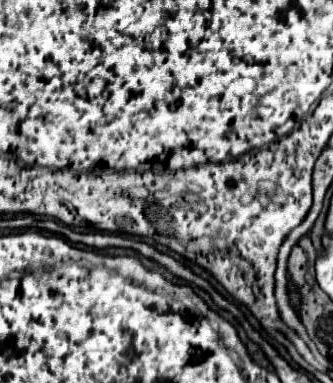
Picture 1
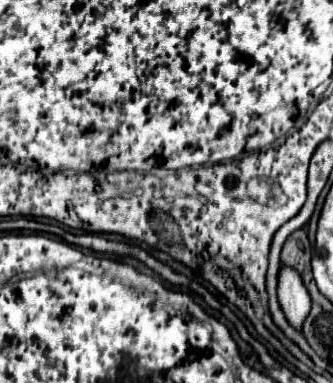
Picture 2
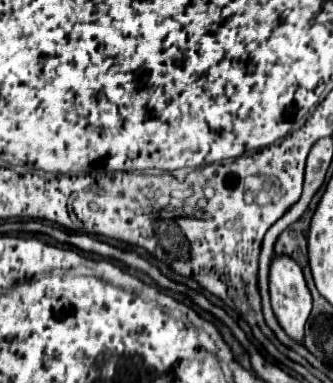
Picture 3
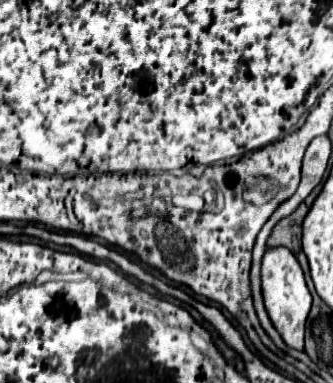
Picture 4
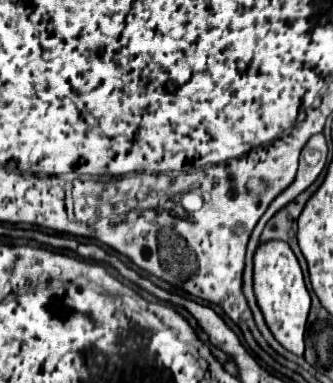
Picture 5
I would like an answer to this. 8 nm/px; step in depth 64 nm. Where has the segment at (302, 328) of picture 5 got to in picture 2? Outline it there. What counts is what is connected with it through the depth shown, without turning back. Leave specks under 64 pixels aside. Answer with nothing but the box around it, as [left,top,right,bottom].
[278,266,310,328]

